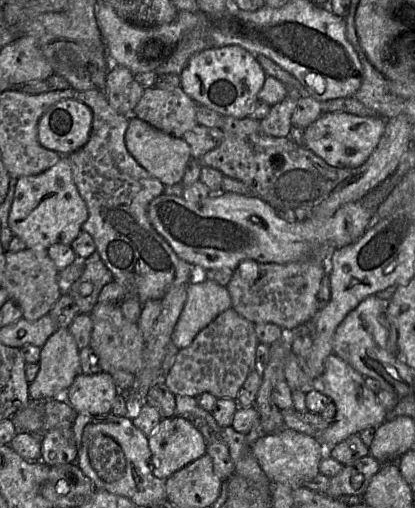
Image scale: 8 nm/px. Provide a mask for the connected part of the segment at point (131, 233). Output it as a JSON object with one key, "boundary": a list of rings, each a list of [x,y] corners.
{"boundary":[[[95,90],[78,91],[75,99],[86,104],[93,112],[92,131],[88,142],[67,156],[73,180],[88,209],[88,219],[82,225],[82,230],[91,235],[96,251],[112,273],[113,280],[124,288],[128,297],[136,298],[142,305],[147,300],[161,299],[171,288],[189,284],[197,272],[206,271],[195,269],[180,259],[150,222],[148,206],[154,198],[164,193],[165,185],[150,175],[127,150],[125,132],[132,115],[117,112],[106,96]]]}

